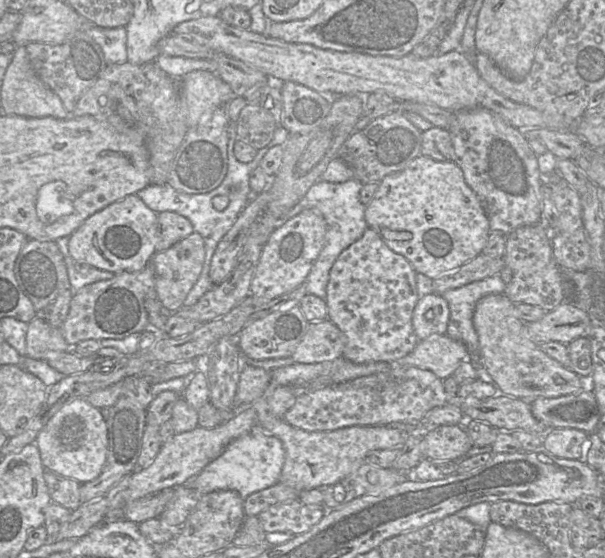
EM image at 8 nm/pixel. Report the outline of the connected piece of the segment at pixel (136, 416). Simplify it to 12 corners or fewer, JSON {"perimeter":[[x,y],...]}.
{"perimeter":[[122,394],[100,409],[108,447],[100,475],[80,485],[81,503],[137,468],[146,410]]}

